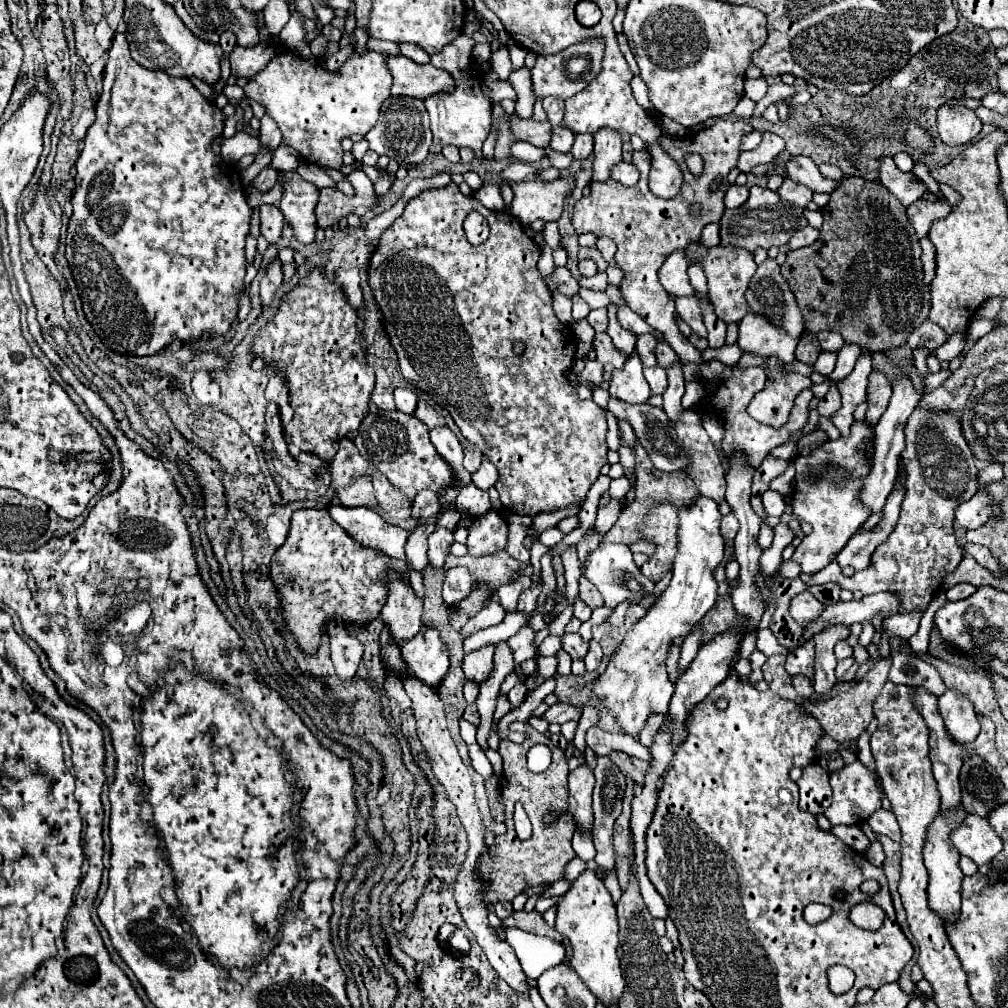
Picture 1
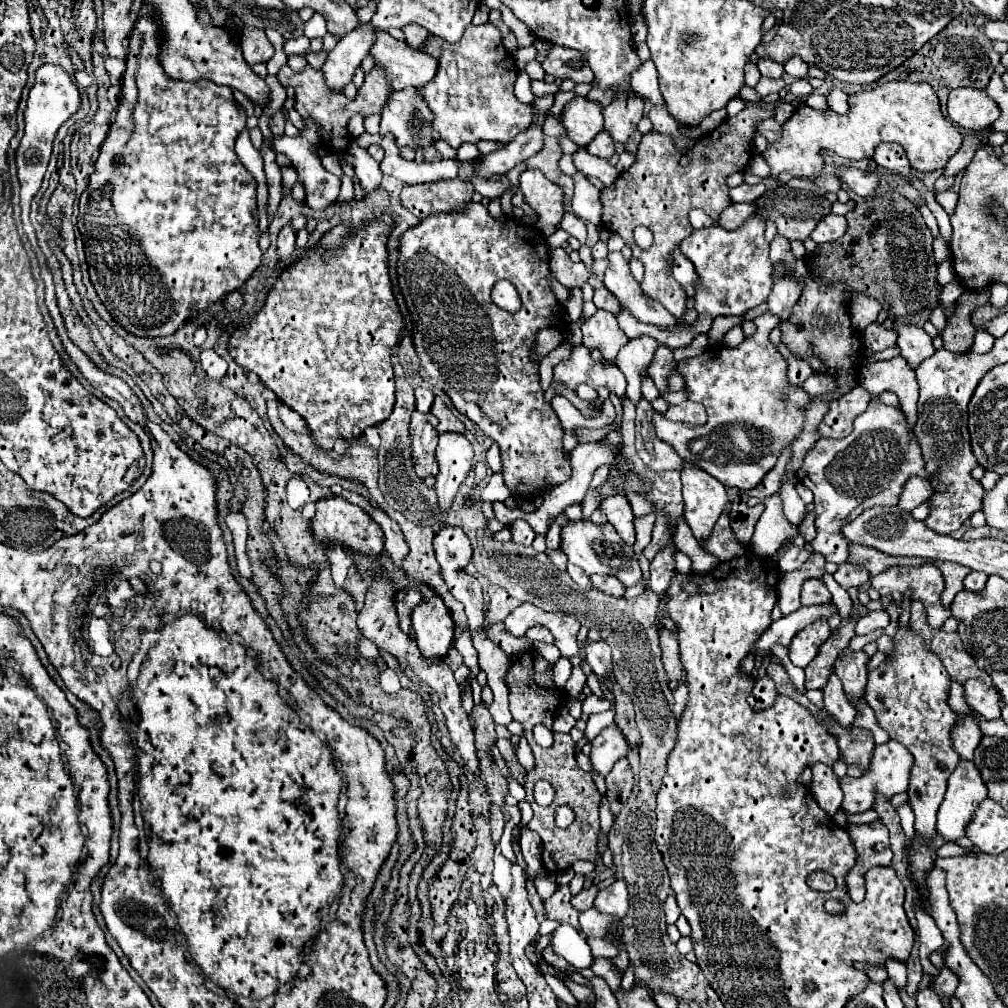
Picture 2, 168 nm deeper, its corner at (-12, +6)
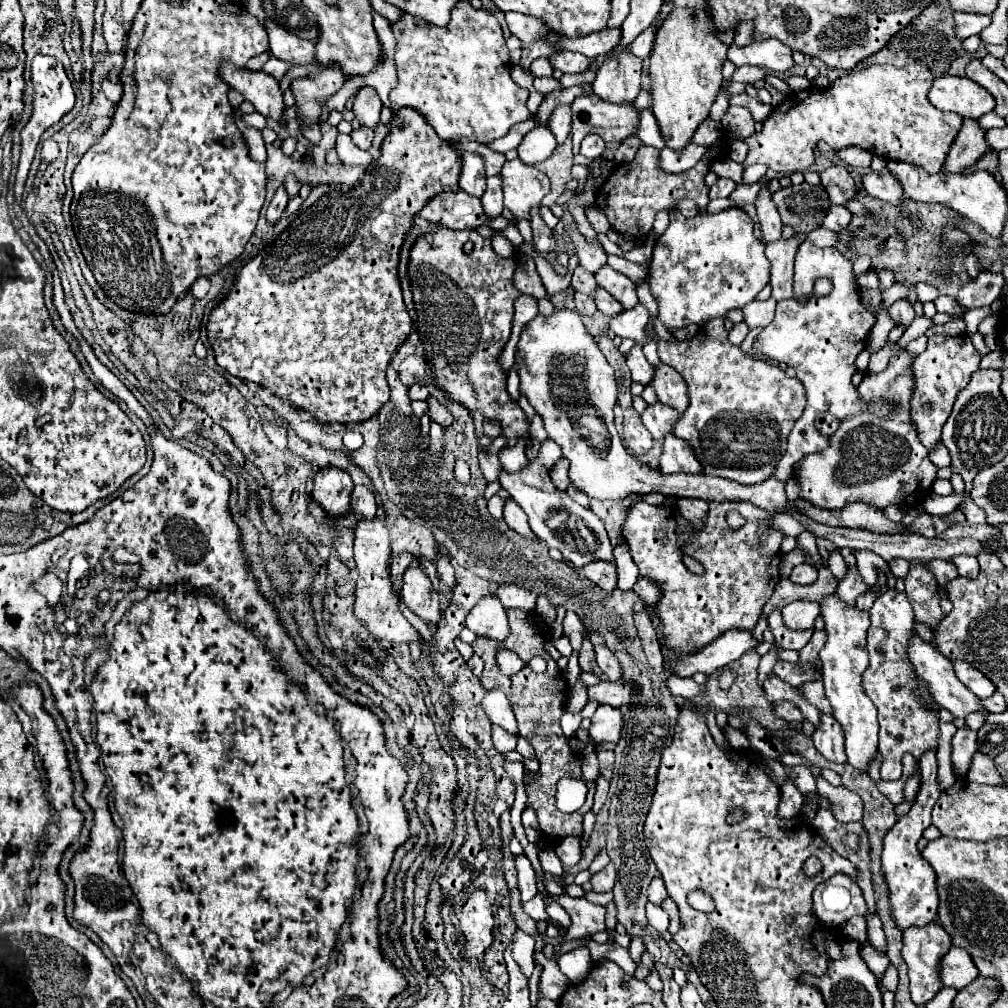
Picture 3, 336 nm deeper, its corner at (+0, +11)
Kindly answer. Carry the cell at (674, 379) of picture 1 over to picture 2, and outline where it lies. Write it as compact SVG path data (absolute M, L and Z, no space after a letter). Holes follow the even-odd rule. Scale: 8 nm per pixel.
M748 217L746 223L736 231L726 231L718 225L704 227L692 231L688 239L680 243L680 251L694 263L700 283L696 287L696 311L698 321L688 327L674 325L672 329L656 329L656 325L648 325L638 321L626 305L620 305L620 313L616 315L620 329L630 337L650 335L658 343L666 343L672 351L684 349L692 343L698 333L706 333L710 323L718 315L744 315L746 311L758 307L766 301L772 291L772 263L768 259L768 243L764 239L764 221L760 217Z

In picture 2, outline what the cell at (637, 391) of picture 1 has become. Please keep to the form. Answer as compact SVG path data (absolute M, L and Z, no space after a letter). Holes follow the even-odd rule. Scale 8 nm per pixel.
M650 375L646 377L646 381L642 381L642 395L644 395L644 399L648 399L650 403L652 403L656 397L660 397L660 391L658 391L658 387L654 385L654 381L652 381Z

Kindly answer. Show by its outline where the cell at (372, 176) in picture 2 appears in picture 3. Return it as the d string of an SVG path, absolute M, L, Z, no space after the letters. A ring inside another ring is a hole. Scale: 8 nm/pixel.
M338 134L338 140L340 140L340 144L336 144L336 152L338 152L338 148L340 148L338 156L340 156L340 160L342 160L344 164L358 164L358 166L362 166L362 168L368 168L368 166L372 164L370 152L368 152L368 150L360 150L360 148L352 142L350 134Z

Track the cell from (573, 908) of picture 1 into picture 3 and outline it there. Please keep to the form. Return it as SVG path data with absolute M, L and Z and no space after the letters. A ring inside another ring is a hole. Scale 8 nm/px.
M610 862L606 868L602 868L598 874L594 874L590 882L594 886L594 892L610 892L614 886L614 880L616 880L616 868Z

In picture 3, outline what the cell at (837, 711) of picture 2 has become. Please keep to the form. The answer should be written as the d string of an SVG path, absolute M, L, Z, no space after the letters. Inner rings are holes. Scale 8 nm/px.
M822 714L822 724L816 728L812 742L816 750L830 762L846 764L846 752L844 752L844 736L840 732L840 724L836 724L836 718L830 714Z

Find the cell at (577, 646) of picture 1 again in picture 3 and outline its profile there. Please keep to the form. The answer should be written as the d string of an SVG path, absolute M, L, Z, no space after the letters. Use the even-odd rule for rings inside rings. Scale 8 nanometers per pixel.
M596 646L596 662L598 662L600 670L602 670L610 680L622 678L620 662L618 662L618 658L616 658L606 646Z

